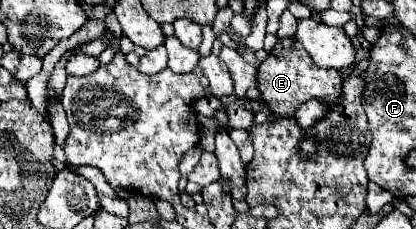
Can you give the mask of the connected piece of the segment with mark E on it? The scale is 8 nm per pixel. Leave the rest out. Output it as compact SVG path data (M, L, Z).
M278 39L268 59L258 67L260 97L270 107L270 111L278 117L292 117L294 111L310 99L324 101L330 107L338 105L342 99L342 83L344 77L336 69L316 67L296 39Z

